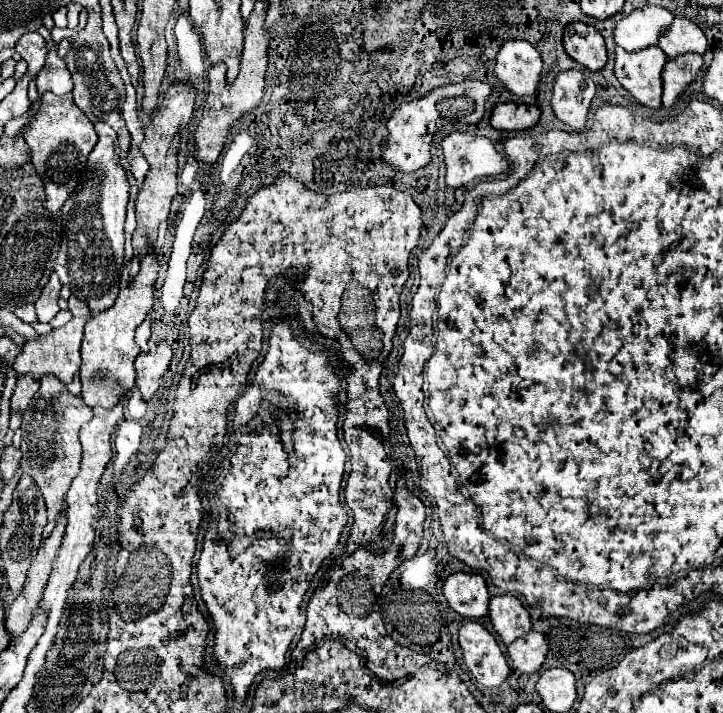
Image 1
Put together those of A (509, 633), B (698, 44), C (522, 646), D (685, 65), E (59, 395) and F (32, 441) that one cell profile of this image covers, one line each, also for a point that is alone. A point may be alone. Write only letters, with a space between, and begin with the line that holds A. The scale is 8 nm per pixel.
A
B
C
D
E F

